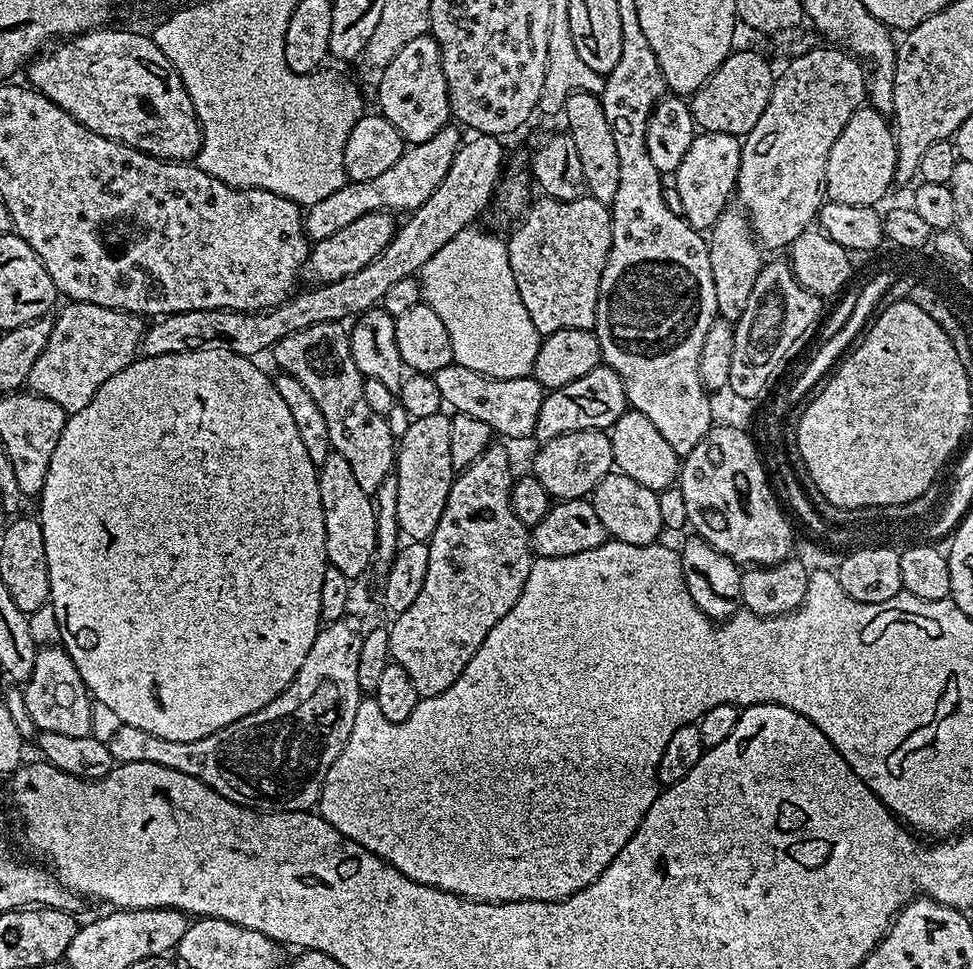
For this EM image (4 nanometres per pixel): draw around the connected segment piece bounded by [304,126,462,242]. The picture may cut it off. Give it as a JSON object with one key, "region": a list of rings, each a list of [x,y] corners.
{"region":[[[445,126],[434,138],[421,144],[405,147],[404,153],[390,166],[390,170],[378,174],[378,178],[366,178],[366,182],[353,180],[345,182],[341,188],[334,190],[334,194],[326,194],[317,204],[307,209],[304,218],[304,231],[309,241],[325,240],[330,234],[338,234],[342,226],[350,226],[358,218],[371,212],[389,211],[393,214],[411,214],[442,186],[442,178],[446,178],[446,170],[454,162],[456,152],[462,143],[459,127]]]}

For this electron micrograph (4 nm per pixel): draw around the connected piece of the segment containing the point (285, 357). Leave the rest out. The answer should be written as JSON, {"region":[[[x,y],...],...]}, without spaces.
{"region":[[[337,322],[310,326],[272,345],[270,356],[276,359],[283,375],[298,378],[298,382],[306,386],[310,398],[314,398],[314,406],[318,406],[322,418],[326,418],[332,448],[350,462],[358,486],[369,494],[375,494],[386,474],[394,471],[398,440],[392,436],[387,419],[370,410],[366,402],[363,394],[366,377],[352,361],[345,325]]]}

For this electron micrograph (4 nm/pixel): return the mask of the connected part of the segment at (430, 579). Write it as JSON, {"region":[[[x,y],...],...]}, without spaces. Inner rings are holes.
{"region":[[[500,442],[493,443],[489,446],[470,467],[463,469],[463,471],[453,479],[452,489],[446,502],[446,510],[442,510],[442,518],[438,518],[438,526],[434,530],[432,539],[427,541],[428,553],[430,554],[430,566],[426,566],[426,582],[422,582],[422,591],[418,594],[418,598],[414,598],[414,603],[410,605],[410,610],[406,610],[400,616],[395,617],[388,628],[388,637],[390,638],[388,650],[391,659],[395,661],[395,663],[403,666],[406,674],[410,674],[410,678],[414,682],[416,689],[420,691],[421,697],[442,694],[460,677],[462,670],[466,666],[466,662],[470,662],[470,658],[474,658],[478,646],[482,646],[486,634],[490,630],[494,630],[494,626],[499,620],[506,618],[506,614],[514,606],[514,602],[518,602],[518,598],[524,589],[526,578],[532,569],[534,553],[530,543],[530,532],[526,525],[517,518],[512,509],[514,475],[512,476],[511,470],[508,469],[508,452],[502,445],[497,443]]]}

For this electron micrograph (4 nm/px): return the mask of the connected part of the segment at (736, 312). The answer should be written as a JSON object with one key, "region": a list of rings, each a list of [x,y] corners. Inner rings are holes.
{"region":[[[726,210],[718,218],[718,222],[710,230],[707,246],[710,274],[714,274],[716,311],[719,319],[735,322],[738,318],[742,318],[742,310],[746,310],[746,298],[750,298],[750,290],[754,288],[754,278],[758,278],[760,273],[762,248],[754,239],[745,217],[739,211],[736,211],[737,213],[732,211]]]}

